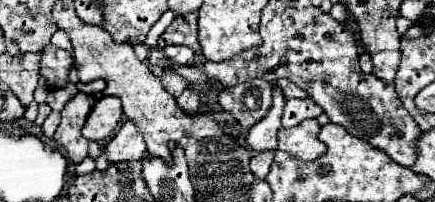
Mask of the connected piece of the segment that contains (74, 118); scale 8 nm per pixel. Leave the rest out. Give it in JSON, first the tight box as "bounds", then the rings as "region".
{"bounds":[54,92,94,164],"region":[[[82,92],[68,100],[62,110],[62,122],[54,134],[54,142],[66,150],[70,162],[74,164],[80,164],[88,156],[88,140],[80,134],[80,130],[88,118],[92,104],[94,98]]]}

